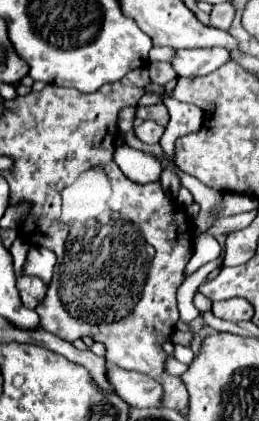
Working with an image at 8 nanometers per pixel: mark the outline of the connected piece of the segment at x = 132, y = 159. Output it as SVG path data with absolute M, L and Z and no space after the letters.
M118 146L114 152L114 162L124 172L124 176L136 184L156 182L162 174L160 162L154 156L134 150L130 146Z

